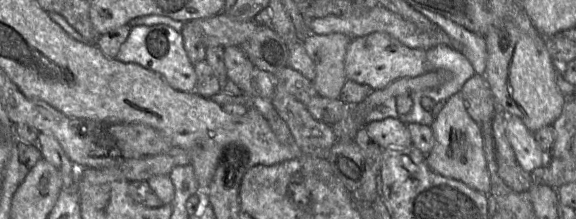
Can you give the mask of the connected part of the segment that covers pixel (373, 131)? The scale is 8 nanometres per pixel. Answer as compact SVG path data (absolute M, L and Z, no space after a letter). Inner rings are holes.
M386 118L365 126L368 134L382 148L406 148L412 145L407 125L400 118Z

